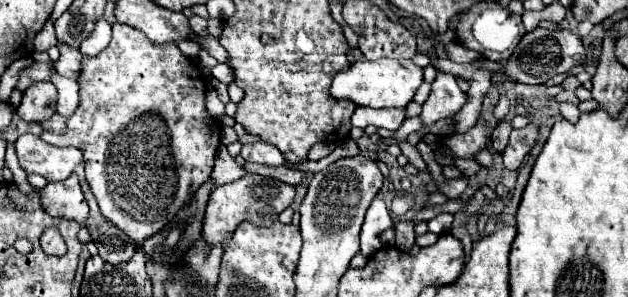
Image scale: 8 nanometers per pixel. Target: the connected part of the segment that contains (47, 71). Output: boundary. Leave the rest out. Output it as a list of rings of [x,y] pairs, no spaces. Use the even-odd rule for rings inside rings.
[[[35,61],[33,65],[25,67],[19,71],[19,81],[17,81],[17,91],[25,91],[27,85],[35,83],[35,81],[41,81],[41,79],[49,79],[51,75],[51,63],[41,63],[41,61]]]

